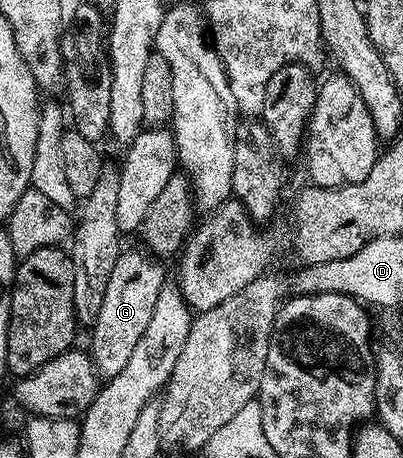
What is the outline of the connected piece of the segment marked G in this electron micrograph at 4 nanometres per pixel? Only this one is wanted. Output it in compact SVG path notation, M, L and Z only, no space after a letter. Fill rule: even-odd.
M125 249L117 257L114 270L110 274L102 308L98 311L96 321L90 326L92 331L92 362L96 365L96 373L107 380L118 376L122 368L130 360L138 340L146 332L150 324L150 316L154 316L154 304L158 304L158 292L166 284L161 259L140 250ZM141 250L141 251L140 251Z

